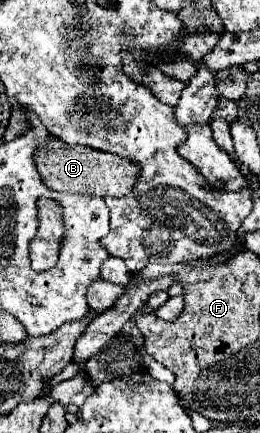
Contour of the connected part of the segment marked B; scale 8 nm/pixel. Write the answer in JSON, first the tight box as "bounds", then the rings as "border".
{"bounds":[35,138,137,198],"border":[[[51,138],[41,148],[37,148],[35,164],[37,164],[37,170],[41,172],[41,178],[45,180],[45,186],[53,188],[57,192],[97,194],[101,198],[123,196],[133,188],[133,184],[137,180],[137,168],[129,160],[121,160],[115,154],[99,152],[89,146],[63,144],[57,138]]]}

